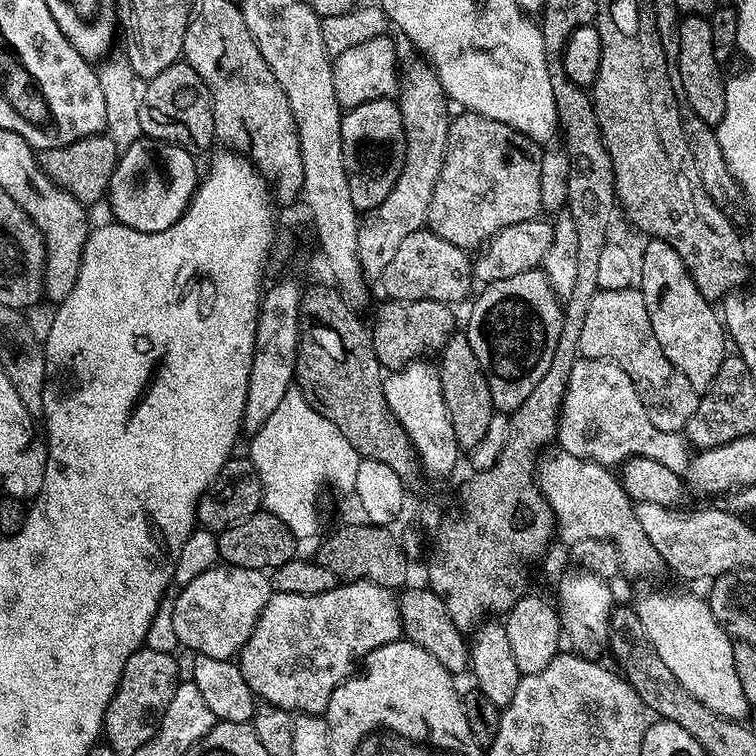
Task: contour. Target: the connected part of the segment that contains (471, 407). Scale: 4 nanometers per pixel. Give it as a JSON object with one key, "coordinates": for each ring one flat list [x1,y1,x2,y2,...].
{"coordinates":[[463,331,453,332,452,337,440,349,438,371,442,382,442,398,450,414,450,426,454,426,456,444,462,450,476,448,492,421,494,409,486,374,482,374,482,366,478,366,478,358,474,358,474,350,470,350,470,342]]}

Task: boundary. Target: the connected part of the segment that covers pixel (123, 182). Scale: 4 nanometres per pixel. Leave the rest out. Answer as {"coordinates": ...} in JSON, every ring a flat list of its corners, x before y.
{"coordinates":[[141,138,135,140,128,148,119,153,114,174,110,178,110,186,106,193,106,204,112,207,111,219,118,224,125,224,139,232,161,232,178,218,188,208,189,202,192,201,192,195,196,193,198,183,198,172,196,176,197,157,193,153,178,145,167,144,166,141]]}

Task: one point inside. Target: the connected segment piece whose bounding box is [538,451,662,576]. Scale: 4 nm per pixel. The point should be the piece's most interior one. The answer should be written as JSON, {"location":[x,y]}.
{"location":[590,505]}

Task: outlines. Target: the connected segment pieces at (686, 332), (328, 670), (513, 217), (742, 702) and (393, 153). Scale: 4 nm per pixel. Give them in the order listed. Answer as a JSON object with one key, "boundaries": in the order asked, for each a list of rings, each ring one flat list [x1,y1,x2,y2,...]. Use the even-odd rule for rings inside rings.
{"boundaries":[[[649,239,644,253,638,256,638,287,646,302,646,314,650,314,650,326,654,326,654,338,658,338,658,346,666,354,666,358,690,381,690,386,701,394,708,391,709,386,716,381,718,370,726,355,726,333,721,317,714,309,713,301,707,300,694,286,682,258,678,258,678,250,661,240]],[[340,582,334,590,313,596,273,592,240,652,238,663,253,696,263,703,273,704,293,714,318,716,327,713,330,694,353,676,369,652,378,650,378,646,386,646,391,640,401,639,401,636,397,593,374,582]],[[467,110,459,114,461,116,453,115,448,125,446,158,442,162,442,174,438,182,434,182,434,194,430,198,426,224,431,232,438,234,438,238,446,238,446,242,465,250,476,250,508,226,534,220,541,215,542,152,536,141,502,122]],[[648,592,640,601,635,601,634,607,644,627,644,635,654,650,658,650,658,658,666,662,674,678,678,678,678,682,682,682,682,686,686,686,686,690,690,690,690,694,702,702,702,706,714,710,714,714,727,720,743,721,744,715,750,711,750,705,746,694,742,694,742,682,738,682,738,674,734,670,734,640,708,609,707,599,703,595,691,596,688,592]],[[392,98,363,102,347,109,340,121,342,166,346,166,350,202,354,202,357,213,367,214,386,202,386,194,394,190,394,182,398,182,398,174,402,174,406,158,406,134,402,126,400,105]]]}

